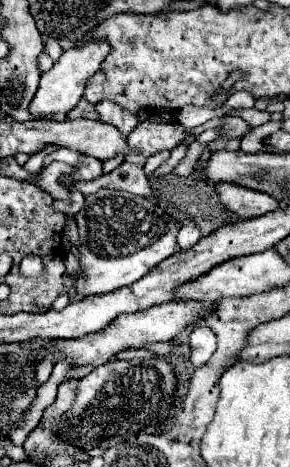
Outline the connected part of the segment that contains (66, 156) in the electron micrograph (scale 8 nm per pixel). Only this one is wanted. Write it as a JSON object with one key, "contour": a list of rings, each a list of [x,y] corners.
{"contour":[[[59,148],[59,150],[55,150],[55,152],[51,152],[51,154],[47,154],[45,156],[45,160],[43,160],[43,166],[49,166],[53,160],[61,160],[61,162],[67,162],[67,164],[77,164],[79,160],[81,160],[81,152],[79,150],[69,150],[69,148]]]}

